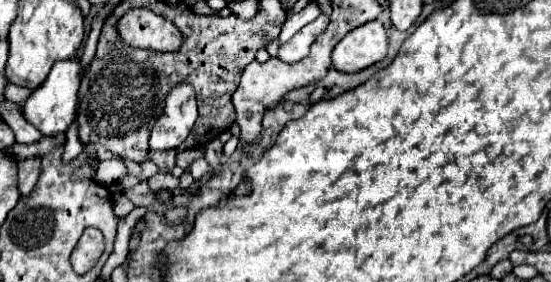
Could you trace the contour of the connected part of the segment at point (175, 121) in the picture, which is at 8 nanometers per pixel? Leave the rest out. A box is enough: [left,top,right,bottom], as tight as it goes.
[151,84,197,150]

